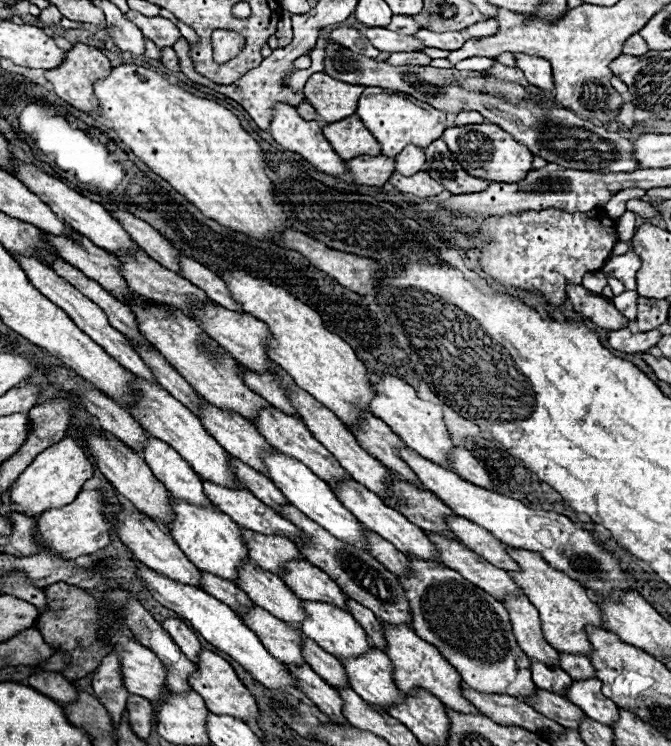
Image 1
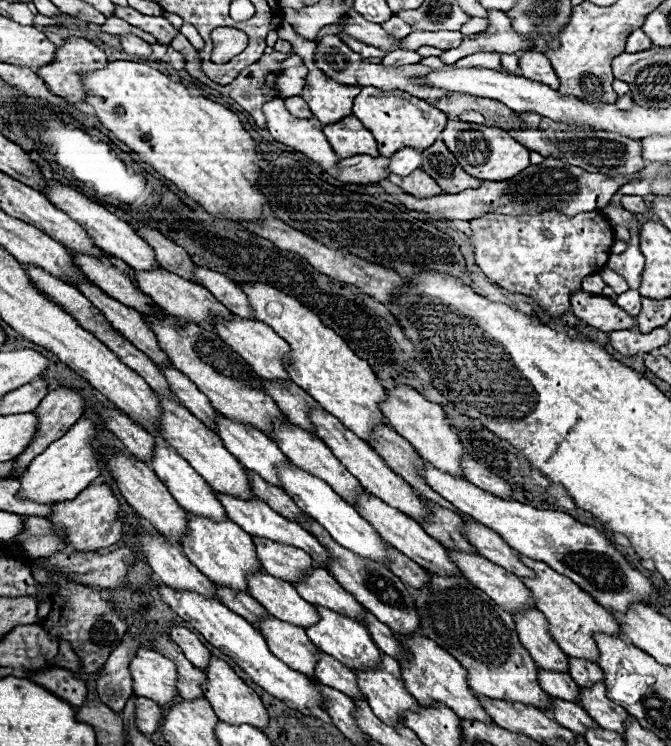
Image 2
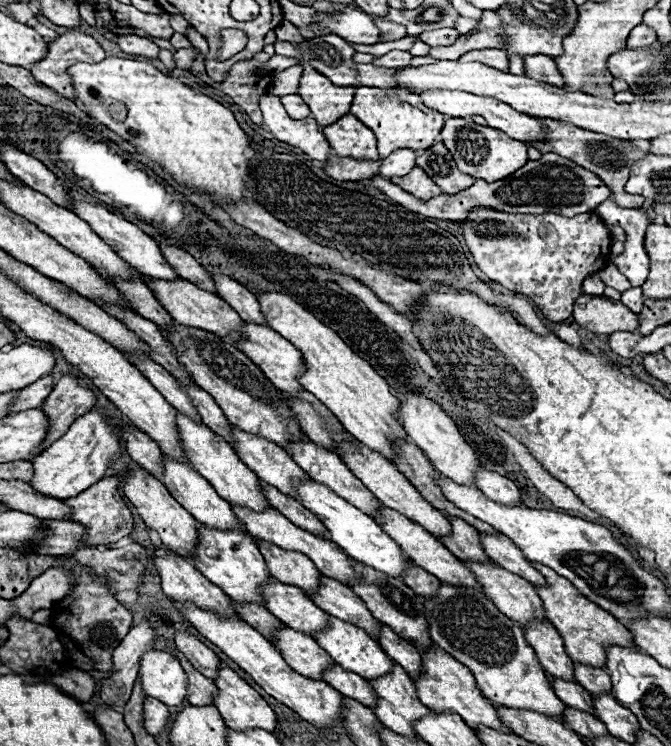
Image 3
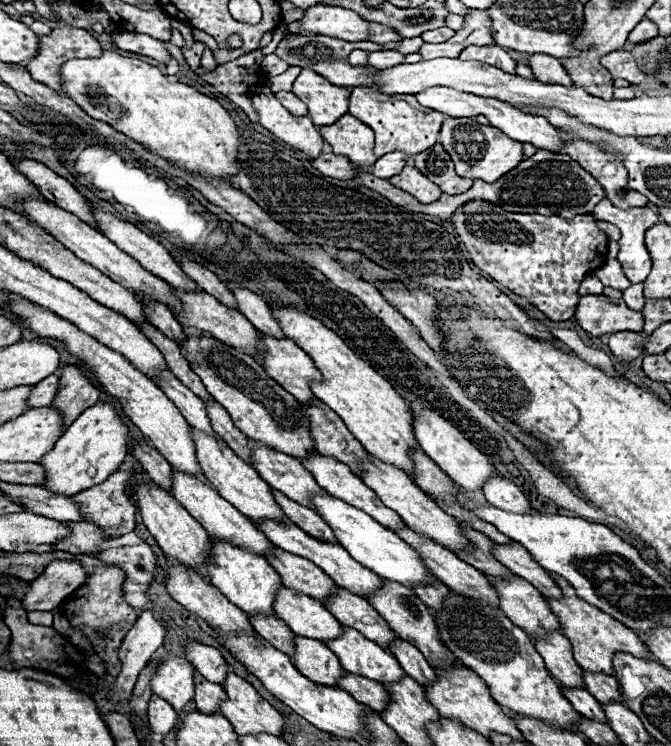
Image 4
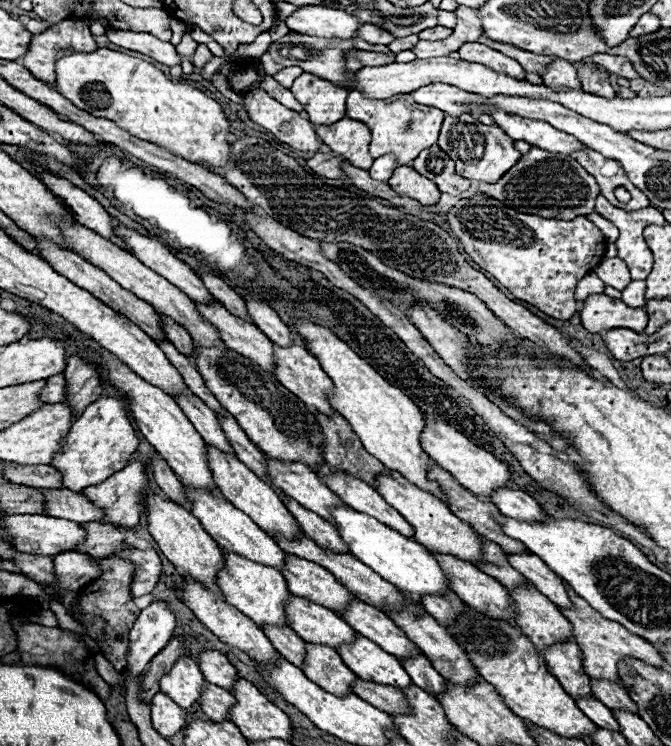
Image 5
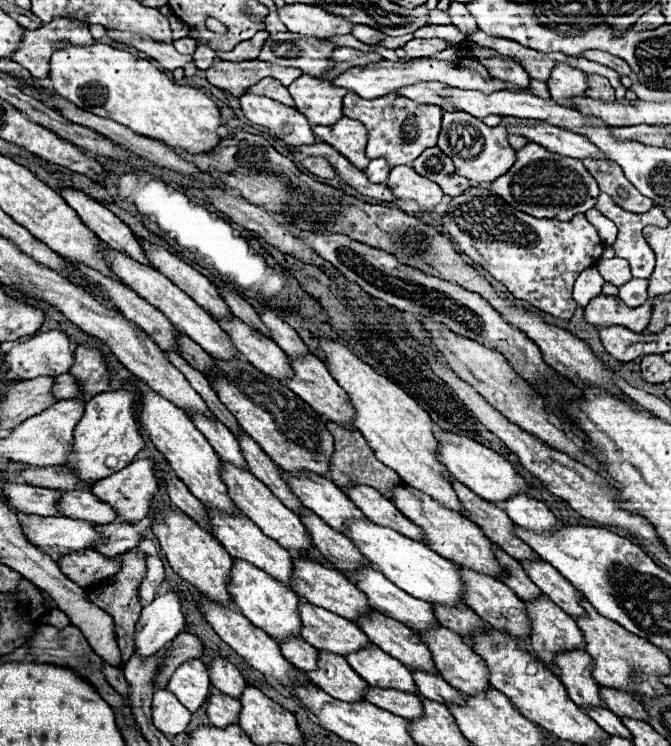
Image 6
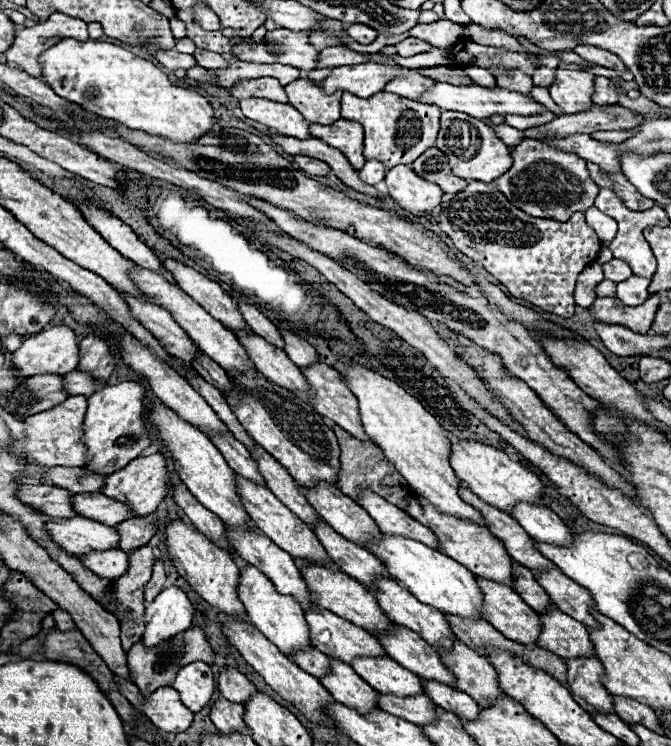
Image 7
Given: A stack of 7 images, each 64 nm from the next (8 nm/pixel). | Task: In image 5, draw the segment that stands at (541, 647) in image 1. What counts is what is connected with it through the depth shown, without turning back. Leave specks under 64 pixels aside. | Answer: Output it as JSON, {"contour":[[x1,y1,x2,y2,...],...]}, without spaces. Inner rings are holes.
{"contour":[[560,642,552,648,546,648,544,658,550,672,558,678,558,682,572,698,592,698,590,676,584,672,578,644]]}

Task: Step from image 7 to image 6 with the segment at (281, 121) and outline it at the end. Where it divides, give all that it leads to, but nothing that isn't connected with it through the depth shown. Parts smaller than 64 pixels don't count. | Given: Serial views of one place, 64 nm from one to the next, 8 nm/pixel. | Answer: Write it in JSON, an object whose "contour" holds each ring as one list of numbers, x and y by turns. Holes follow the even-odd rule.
{"contour":[[252,93,240,96,240,104,248,120,270,128,286,144,316,142,308,120,292,106,284,106,280,102]]}

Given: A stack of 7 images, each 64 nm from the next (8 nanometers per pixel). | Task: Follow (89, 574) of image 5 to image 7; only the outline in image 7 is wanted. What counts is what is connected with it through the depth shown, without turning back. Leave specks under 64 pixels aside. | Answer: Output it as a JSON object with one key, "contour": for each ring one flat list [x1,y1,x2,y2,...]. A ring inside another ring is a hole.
{"contour":[[122,550,80,554,80,560,84,560,84,566,88,566,92,572,98,572,98,576,104,578,120,578,128,572,128,552]]}

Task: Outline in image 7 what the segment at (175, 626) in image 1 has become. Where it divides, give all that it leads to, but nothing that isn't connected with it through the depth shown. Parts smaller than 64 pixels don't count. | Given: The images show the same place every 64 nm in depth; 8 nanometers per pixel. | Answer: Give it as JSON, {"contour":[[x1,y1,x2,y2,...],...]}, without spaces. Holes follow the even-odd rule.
{"contour":[[236,668,220,670,218,690,220,690,220,696,224,696,226,700,236,702,236,704,246,704,248,698,258,692,256,686,244,674,240,674]]}

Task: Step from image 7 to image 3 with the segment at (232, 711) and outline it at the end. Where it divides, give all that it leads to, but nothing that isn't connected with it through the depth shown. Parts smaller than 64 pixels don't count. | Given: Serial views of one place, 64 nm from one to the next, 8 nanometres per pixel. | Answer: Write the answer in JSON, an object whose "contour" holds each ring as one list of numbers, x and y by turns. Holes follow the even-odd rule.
{"contour":[[176,652,174,656,180,660,180,664,186,670,186,676,188,676,188,702,194,706,212,706,214,698,218,694,216,684,212,680,206,682,206,678,198,670,194,670,192,664,180,652]]}

